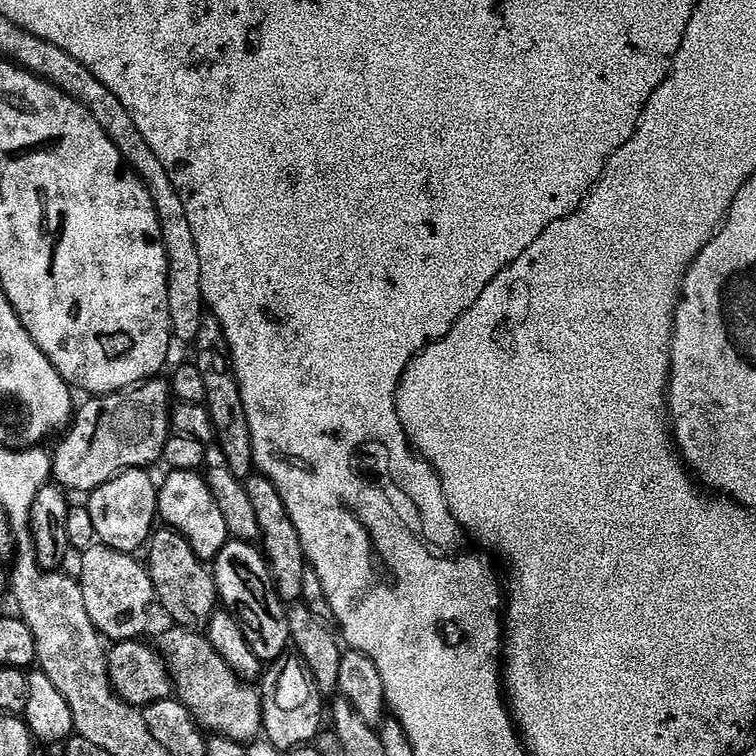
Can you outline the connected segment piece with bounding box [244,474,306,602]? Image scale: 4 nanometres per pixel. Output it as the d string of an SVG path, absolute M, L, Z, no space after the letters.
M253 474L244 481L246 494L250 494L250 503L254 506L254 514L258 518L260 527L259 543L262 545L264 559L268 562L268 568L272 572L272 585L276 588L276 593L285 602L296 602L301 599L304 592L304 568L306 572L306 561L302 542L298 538L298 530L294 530L294 522L290 522L290 510L286 510L286 502L282 502L282 494L278 494L278 486L270 482L270 478L259 474Z

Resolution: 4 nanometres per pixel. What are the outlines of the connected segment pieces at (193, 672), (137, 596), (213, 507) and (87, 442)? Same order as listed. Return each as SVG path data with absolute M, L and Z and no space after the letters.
M168 626L160 636L158 651L164 658L164 665L168 667L175 699L186 705L205 733L230 738L243 745L255 741L261 735L264 726L264 706L259 691L249 681L238 678L234 670L230 670L230 666L226 666L226 662L218 658L218 650L210 646L207 635L191 632L188 628Z
M99 542L85 549L79 558L82 602L96 631L108 642L141 639L148 628L148 611L152 604L154 608L152 579L148 577L147 567L141 561L139 564L135 555L119 552Z
M169 471L167 475L164 481L159 481L156 493L156 511L159 519L167 527L182 534L182 538L190 542L190 550L194 550L194 554L198 554L200 560L215 561L230 537L226 530L226 522L222 519L222 510L218 510L218 502L214 502L214 494L210 494L207 479L199 471Z
M167 379L143 380L120 392L93 395L75 409L64 441L51 453L51 479L69 494L91 494L128 468L147 469L161 459L170 435L170 384Z

